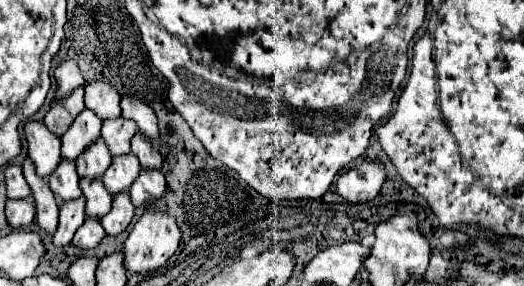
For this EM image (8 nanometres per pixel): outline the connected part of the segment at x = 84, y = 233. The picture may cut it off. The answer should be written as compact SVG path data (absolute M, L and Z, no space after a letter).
M87 219L87 221L77 229L77 233L75 233L75 237L73 237L73 243L75 243L77 247L81 247L81 249L93 249L103 237L105 237L105 229L101 229L101 223Z

